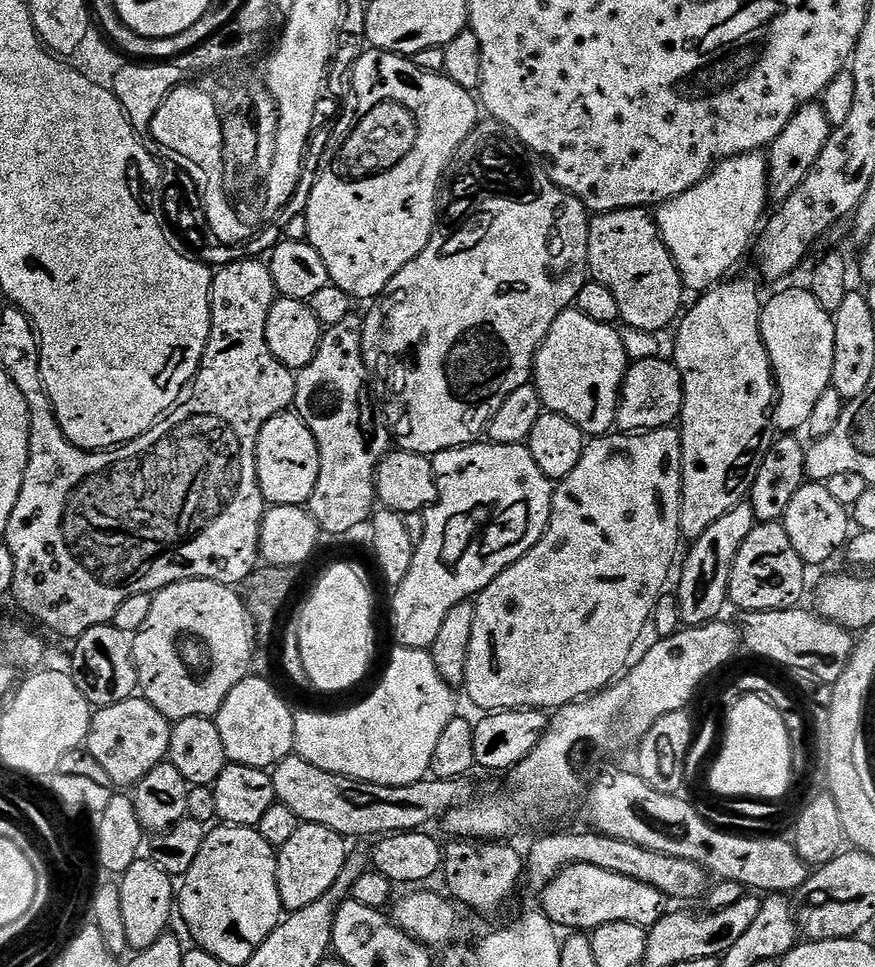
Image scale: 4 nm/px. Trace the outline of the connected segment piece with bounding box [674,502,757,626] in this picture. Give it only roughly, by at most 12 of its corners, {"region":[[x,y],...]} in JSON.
{"region":[[748,502],[691,541],[674,595],[685,625],[729,603],[734,558],[757,523]]}

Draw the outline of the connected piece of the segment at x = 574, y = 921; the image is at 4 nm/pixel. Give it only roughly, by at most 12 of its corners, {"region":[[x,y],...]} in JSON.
{"region":[[570,866],[543,885],[561,929],[647,930],[666,897],[634,878]]}

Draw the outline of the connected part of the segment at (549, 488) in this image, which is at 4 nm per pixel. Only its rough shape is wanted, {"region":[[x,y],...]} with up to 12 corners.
{"region":[[524,444],[431,457],[436,503],[392,596],[431,649],[548,529],[553,481]]}

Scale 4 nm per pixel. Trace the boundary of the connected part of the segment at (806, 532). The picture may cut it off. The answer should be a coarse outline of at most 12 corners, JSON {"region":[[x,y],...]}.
{"region":[[805,482],[782,519],[798,558],[824,564],[850,539],[850,512]]}

